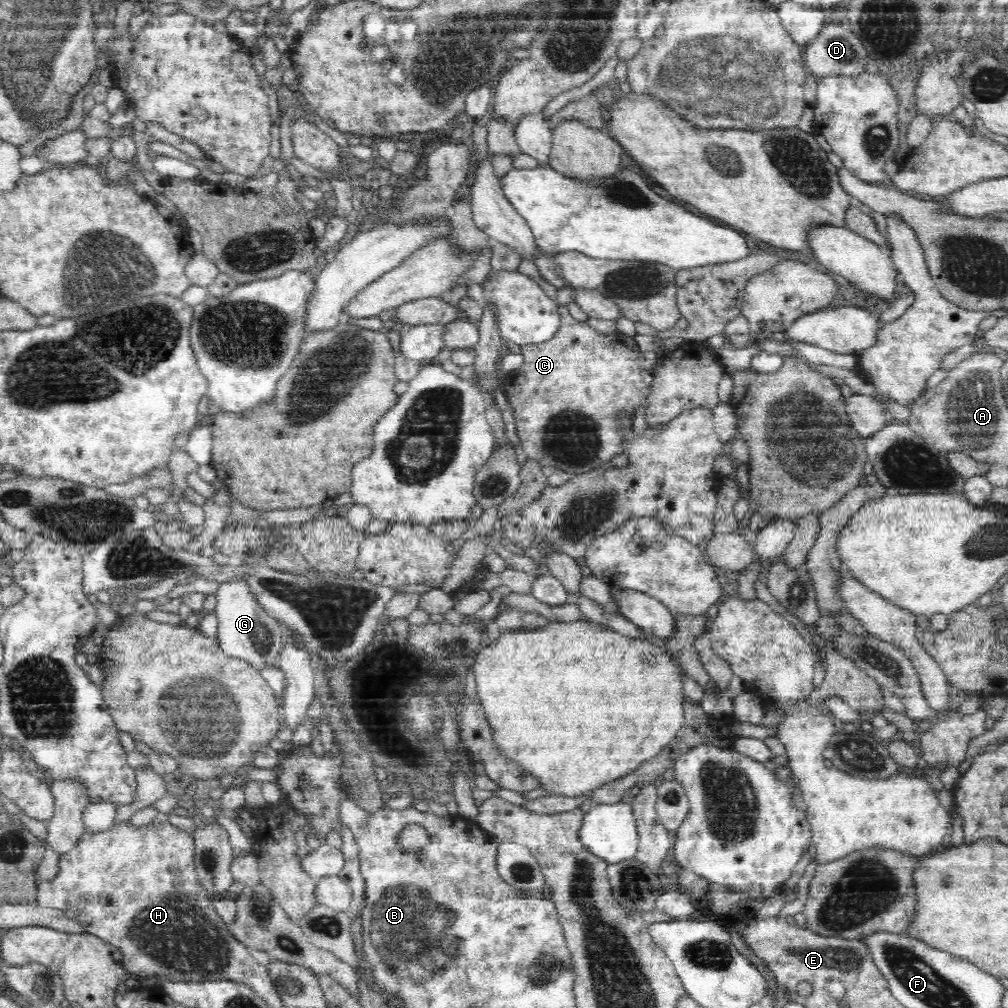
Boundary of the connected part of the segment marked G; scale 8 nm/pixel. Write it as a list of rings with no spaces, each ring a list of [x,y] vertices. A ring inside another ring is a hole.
[[[245,580],[224,582],[218,586],[215,595],[218,600],[214,610],[219,623],[217,639],[226,655],[245,659],[258,671],[264,667],[277,666],[278,656],[286,644],[285,627],[262,608],[247,582]]]

